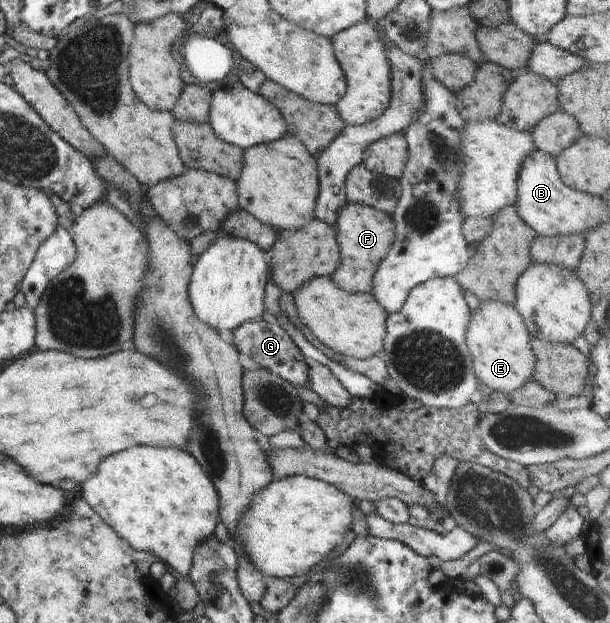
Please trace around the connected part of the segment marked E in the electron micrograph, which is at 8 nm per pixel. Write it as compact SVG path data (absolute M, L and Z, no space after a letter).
M485 301L472 313L466 332L466 343L473 359L477 380L491 391L510 395L530 380L536 358L531 348L531 336L514 306L497 301Z

